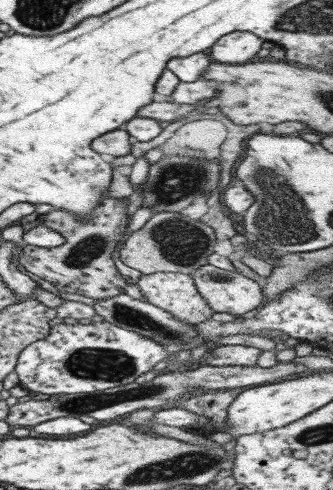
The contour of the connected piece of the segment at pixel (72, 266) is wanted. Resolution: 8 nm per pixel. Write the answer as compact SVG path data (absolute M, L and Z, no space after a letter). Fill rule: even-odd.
M108 189L101 194L91 212L88 224L71 212L60 209L50 210L44 215L42 225L64 238L64 244L55 248L23 244L18 255L18 264L28 274L49 282L59 293L77 294L94 300L108 300L112 296L124 294L127 285L112 262L112 252L116 243L124 236L130 215L126 214L128 201L108 195Z

